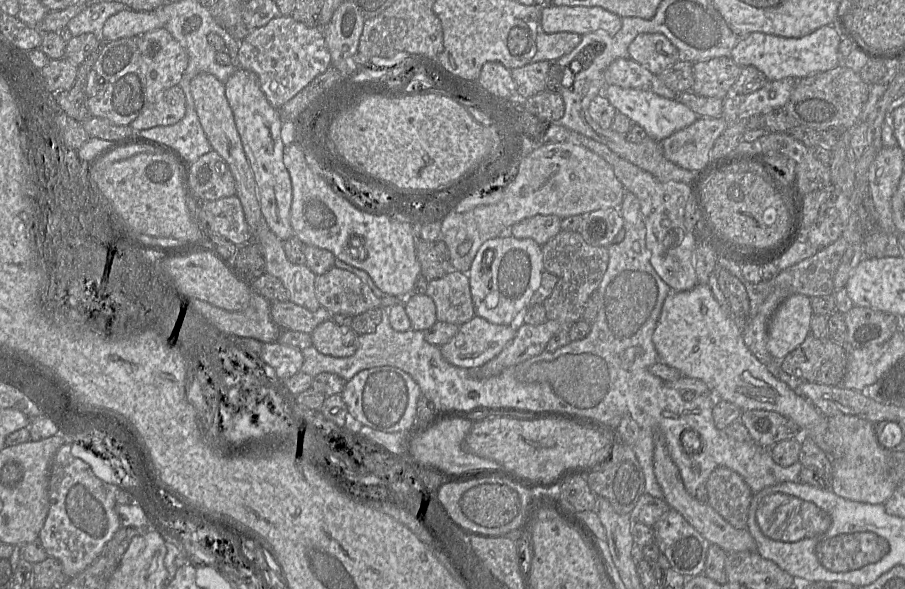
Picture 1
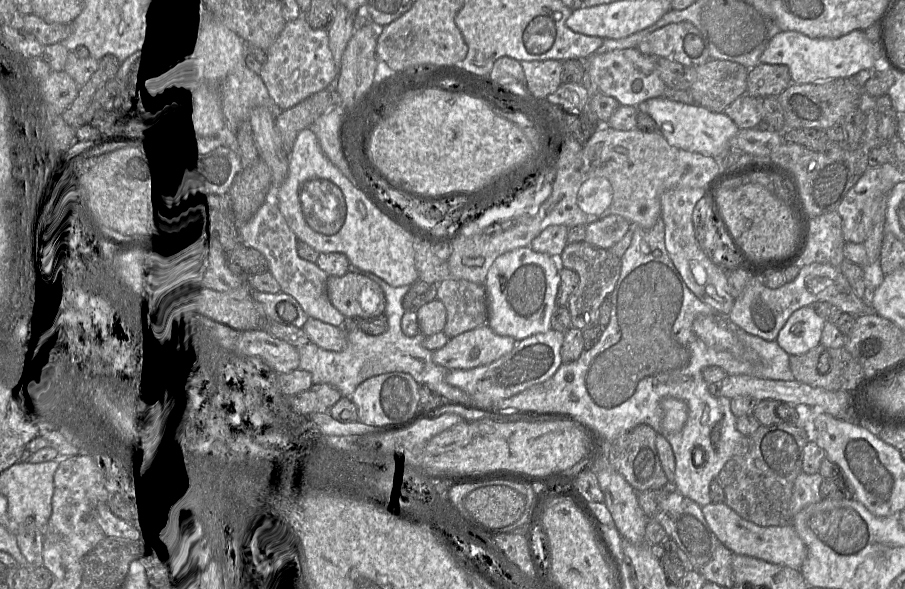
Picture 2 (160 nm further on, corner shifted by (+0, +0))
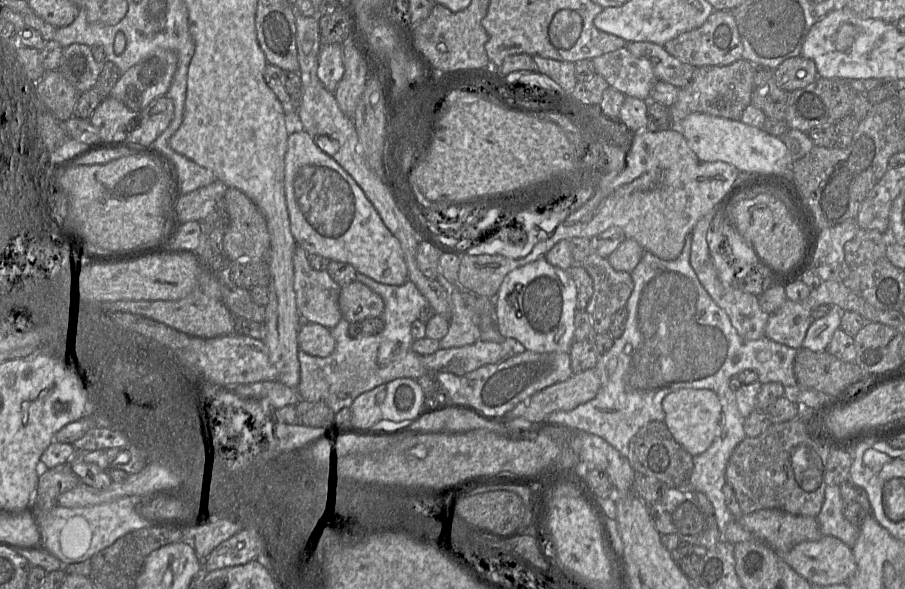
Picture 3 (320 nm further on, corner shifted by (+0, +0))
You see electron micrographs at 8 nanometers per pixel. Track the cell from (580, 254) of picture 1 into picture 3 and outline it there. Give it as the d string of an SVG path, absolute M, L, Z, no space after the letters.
M590 254L581 263L593 281L593 295L585 309L596 334L608 332L613 315L626 307L633 291L633 280L627 272L616 271L608 260Z

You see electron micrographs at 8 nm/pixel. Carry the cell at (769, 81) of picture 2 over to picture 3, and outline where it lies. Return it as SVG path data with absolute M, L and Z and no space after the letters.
M802 56L785 60L773 74L777 86L788 93L804 88L818 78L815 63Z

